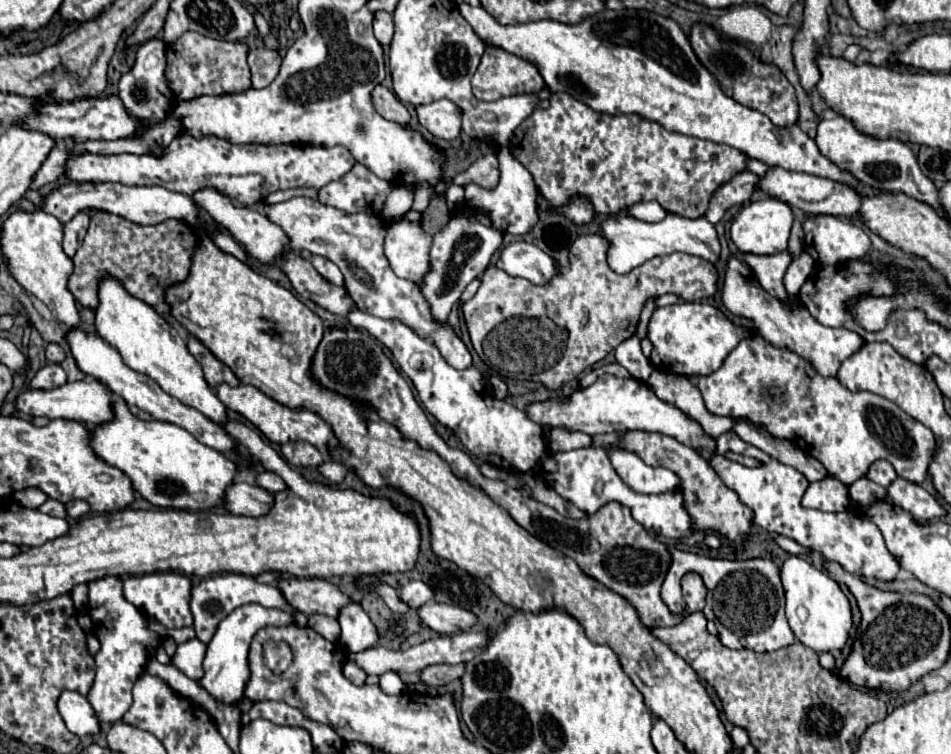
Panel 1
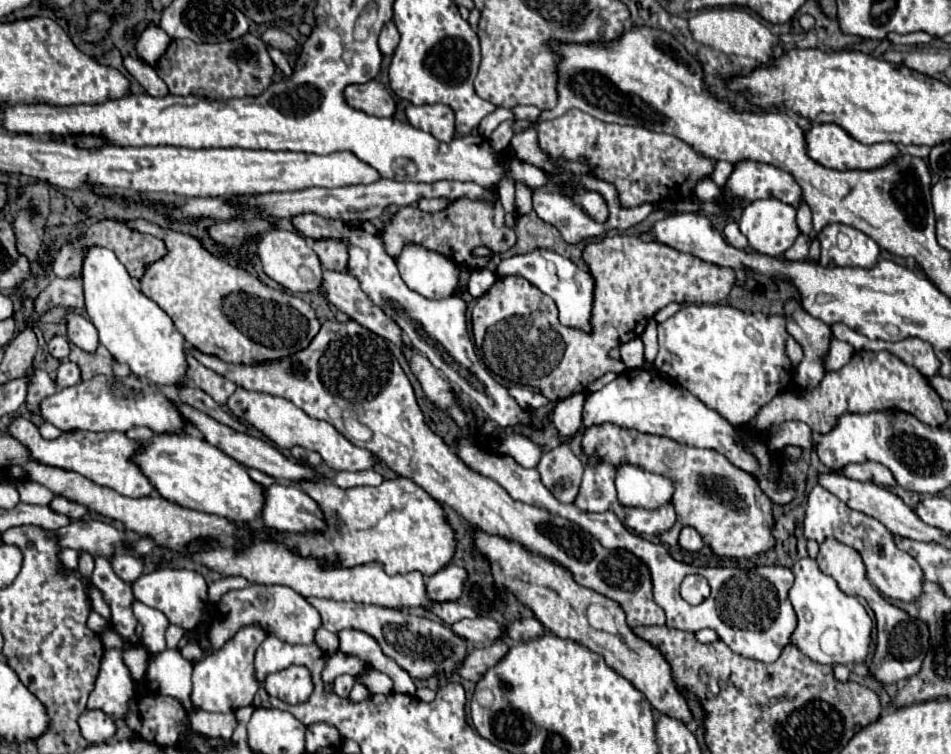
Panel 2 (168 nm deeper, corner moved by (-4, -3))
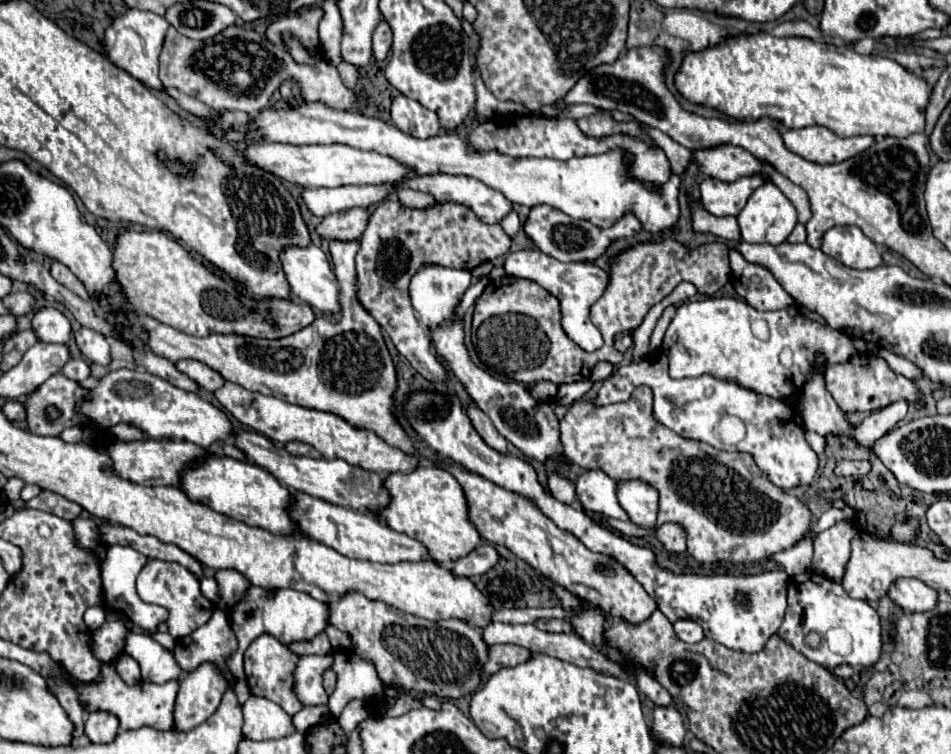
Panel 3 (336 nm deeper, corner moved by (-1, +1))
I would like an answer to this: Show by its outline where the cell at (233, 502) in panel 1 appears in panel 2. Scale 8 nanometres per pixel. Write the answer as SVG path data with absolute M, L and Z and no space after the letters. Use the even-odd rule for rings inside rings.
M273 484L265 488L261 522L281 532L325 530L319 506L293 484Z

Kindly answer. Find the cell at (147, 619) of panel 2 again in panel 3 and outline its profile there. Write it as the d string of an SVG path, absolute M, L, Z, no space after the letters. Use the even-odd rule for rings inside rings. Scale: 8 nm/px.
M118 544L108 546L106 558L100 566L100 570L102 570L102 596L104 596L104 606L108 612L112 612L112 608L114 608L122 616L126 616L132 624L154 632L158 628L158 624L168 618L168 610L162 606L156 606L156 604L146 604L136 594L136 576L146 562L148 562L148 558L130 546L118 546Z

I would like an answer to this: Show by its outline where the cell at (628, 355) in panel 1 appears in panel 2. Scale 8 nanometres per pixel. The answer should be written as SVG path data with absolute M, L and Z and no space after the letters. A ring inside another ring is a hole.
M641 338L629 340L627 344L621 346L621 360L623 364L631 368L645 368L645 356L643 356L643 342Z

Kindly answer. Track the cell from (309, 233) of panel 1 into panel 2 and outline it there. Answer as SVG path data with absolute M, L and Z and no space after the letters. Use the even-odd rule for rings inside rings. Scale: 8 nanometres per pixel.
M315 212L297 214L291 218L291 224L297 232L311 240L339 240L347 246L349 252L349 268L347 272L359 280L361 290L369 296L369 300L379 306L391 320L397 322L403 336L421 352L425 354L437 370L445 378L449 378L457 390L467 394L489 418L493 418L499 426L517 426L529 424L529 412L521 410L517 402L507 394L507 388L495 382L485 366L481 366L473 342L467 334L467 320L465 320L465 302L461 296L453 294L445 300L429 300L419 292L411 290L399 276L395 260L387 254L383 246L383 234L377 230L369 220L331 220L323 218Z

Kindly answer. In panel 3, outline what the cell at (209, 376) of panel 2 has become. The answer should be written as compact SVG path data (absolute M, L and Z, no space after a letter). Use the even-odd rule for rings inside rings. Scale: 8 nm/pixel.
M178 360L176 368L182 374L186 374L188 378L192 378L204 390L214 392L214 390L218 390L218 386L224 386L224 378L216 370L212 370L210 366L202 364L198 360Z

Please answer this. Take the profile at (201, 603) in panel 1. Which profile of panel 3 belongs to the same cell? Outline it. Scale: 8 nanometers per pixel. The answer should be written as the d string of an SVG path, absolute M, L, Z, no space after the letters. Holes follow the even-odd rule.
M250 586L250 590L246 592L246 598L238 602L228 612L228 616L230 616L230 626L238 638L238 650L228 658L228 666L236 680L246 680L246 674L242 668L242 656L252 640L256 640L260 634L272 634L282 644L312 640L328 624L328 604L298 590L276 590L274 596L268 596L268 590Z

